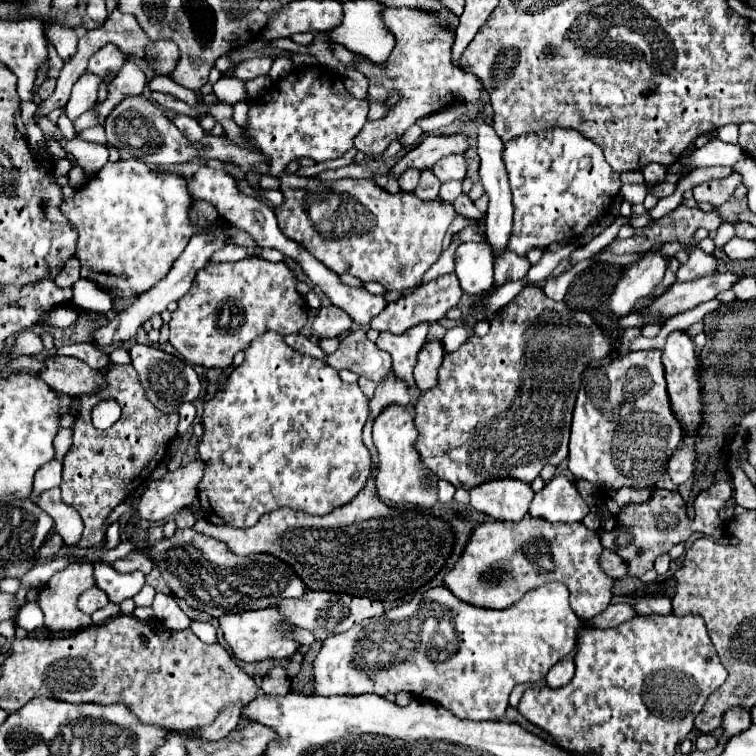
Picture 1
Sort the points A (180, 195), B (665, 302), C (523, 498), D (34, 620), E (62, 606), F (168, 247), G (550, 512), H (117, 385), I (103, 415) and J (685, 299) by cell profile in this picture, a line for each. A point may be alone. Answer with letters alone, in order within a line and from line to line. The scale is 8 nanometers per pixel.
A F
B J
C
D
E
G
H
I

